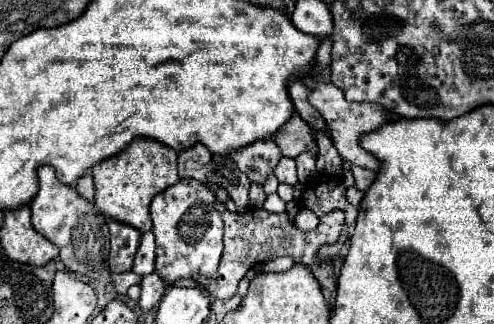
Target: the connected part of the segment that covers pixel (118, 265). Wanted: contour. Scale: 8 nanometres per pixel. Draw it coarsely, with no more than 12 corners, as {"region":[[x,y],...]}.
{"region":[[108,218],[112,274],[132,270],[142,234]]}

